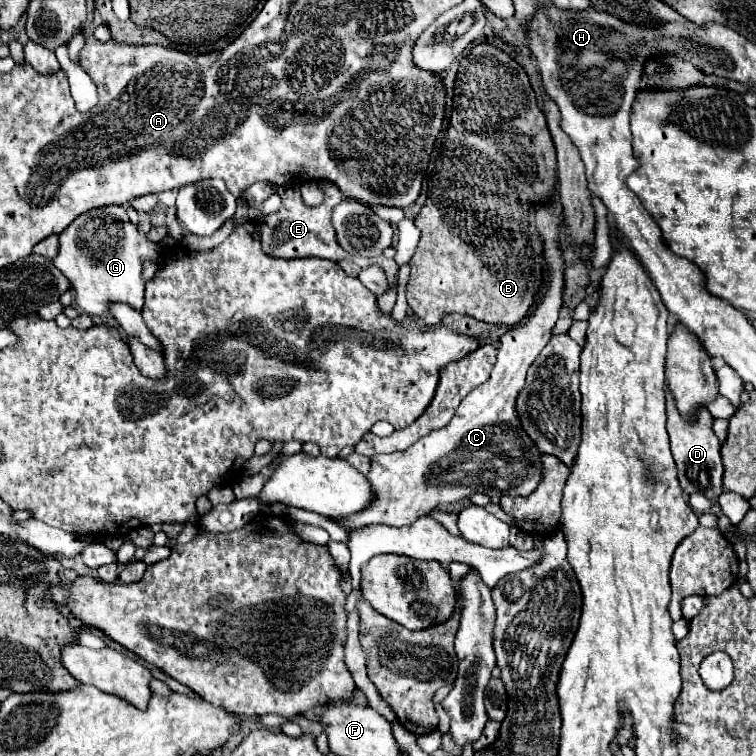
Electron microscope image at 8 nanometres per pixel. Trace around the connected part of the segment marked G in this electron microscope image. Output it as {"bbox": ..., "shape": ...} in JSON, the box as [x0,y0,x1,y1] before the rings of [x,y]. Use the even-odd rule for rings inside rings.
{"bbox":[54,205,162,317],"shape":[[[108,205],[84,213],[78,221],[74,221],[74,225],[70,225],[70,229],[66,229],[66,233],[60,235],[60,251],[54,265],[68,277],[76,293],[76,307],[80,313],[90,317],[108,317],[114,301],[126,303],[138,313],[142,311],[146,281],[138,259],[144,263],[158,261],[160,257],[162,247],[146,233],[138,231],[138,227],[128,219],[126,207]]]}

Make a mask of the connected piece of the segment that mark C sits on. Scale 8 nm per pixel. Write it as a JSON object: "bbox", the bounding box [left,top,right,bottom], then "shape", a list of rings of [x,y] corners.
{"bbox":[336,199,564,527],"shape":[[[556,199],[548,205],[538,207],[536,227],[540,231],[540,237],[544,239],[544,257],[550,267],[550,289],[526,321],[502,335],[498,361],[492,369],[490,379],[462,399],[454,419],[446,427],[422,437],[406,451],[374,457],[372,471],[366,477],[374,485],[378,501],[374,501],[372,509],[368,509],[366,513],[350,517],[350,521],[336,521],[338,525],[346,527],[384,523],[390,527],[408,527],[420,517],[430,515],[440,505],[468,501],[474,493],[484,493],[488,497],[530,495],[542,483],[540,453],[536,449],[526,451],[528,437],[516,411],[516,399],[524,387],[528,367],[550,341],[550,331],[558,321],[558,313],[562,309],[564,261],[558,247],[560,211],[562,205]]]}

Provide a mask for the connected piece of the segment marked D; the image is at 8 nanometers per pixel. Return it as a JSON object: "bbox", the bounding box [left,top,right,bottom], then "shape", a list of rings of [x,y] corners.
{"bbox":[666,393,724,499],"shape":[[[666,393],[666,413],[668,413],[668,435],[670,435],[670,449],[678,467],[678,481],[680,487],[686,495],[692,493],[700,493],[706,495],[708,499],[718,499],[724,493],[724,485],[722,485],[722,477],[724,477],[724,463],[722,463],[722,443],[718,441],[718,437],[712,431],[712,421],[714,417],[708,413],[708,409],[700,409],[698,411],[698,421],[694,425],[682,421],[678,409],[674,407],[674,399],[670,397],[670,393]]]}

